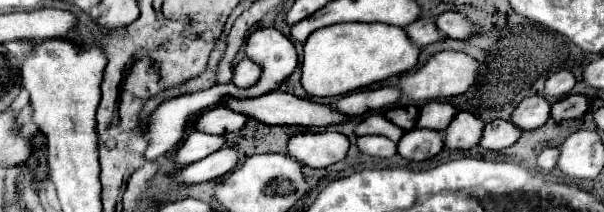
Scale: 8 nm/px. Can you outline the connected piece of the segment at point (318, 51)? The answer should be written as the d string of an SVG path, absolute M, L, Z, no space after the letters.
M344 23L314 31L304 43L304 89L312 97L334 97L380 83L390 75L412 69L420 49L406 39L402 27L384 23Z

